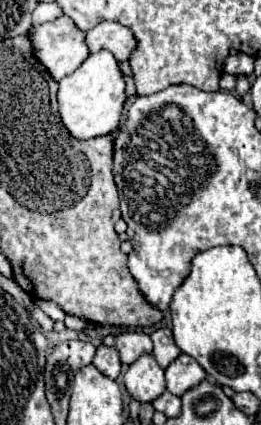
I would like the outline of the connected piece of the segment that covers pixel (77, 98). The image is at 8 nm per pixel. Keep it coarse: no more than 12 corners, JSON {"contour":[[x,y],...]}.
{"contour":[[110,51],[60,79],[58,103],[76,139],[112,133],[126,83]]}

